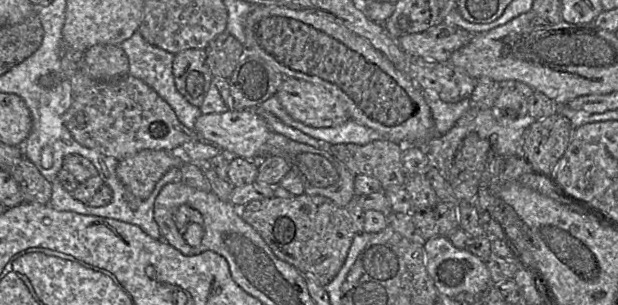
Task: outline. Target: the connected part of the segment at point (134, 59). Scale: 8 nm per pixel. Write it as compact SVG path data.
M139 32L120 44L129 61L128 75L142 80L151 87L174 110L179 121L189 129L195 129L195 122L200 116L200 108L190 104L176 89L172 65L174 54L149 44Z

